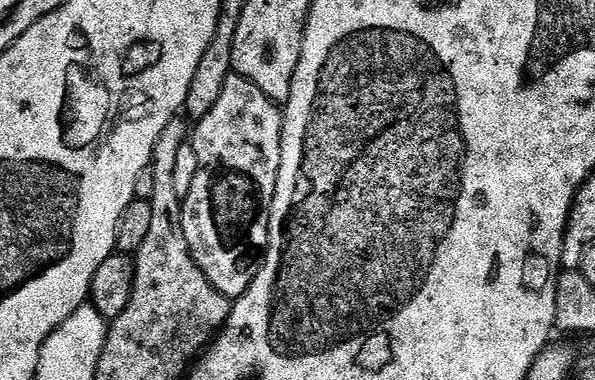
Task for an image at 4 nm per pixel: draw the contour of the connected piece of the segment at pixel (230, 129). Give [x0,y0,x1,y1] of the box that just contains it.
[182,75,283,297]

